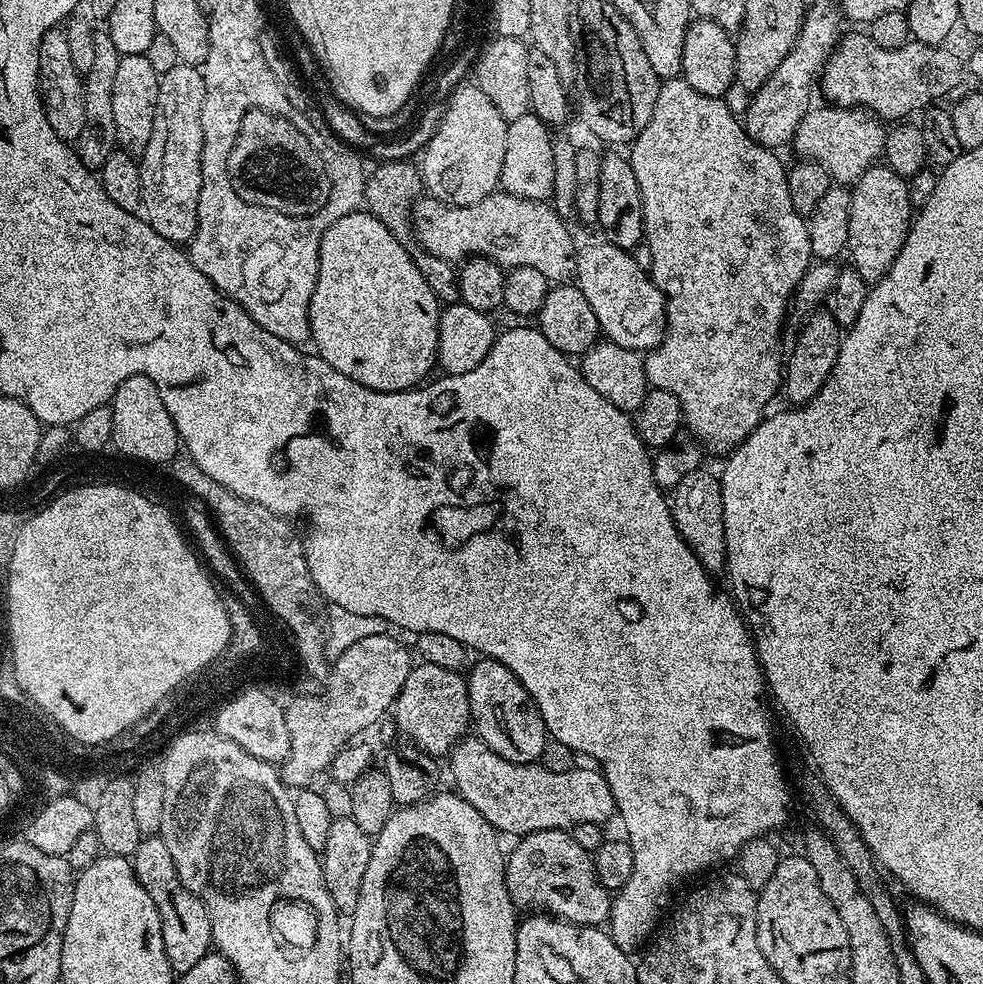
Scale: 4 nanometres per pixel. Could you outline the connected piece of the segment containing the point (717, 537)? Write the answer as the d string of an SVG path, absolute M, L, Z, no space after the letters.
M697 470L688 472L682 482L670 492L670 507L674 526L678 526L678 534L694 550L698 562L709 574L723 573L726 568L726 530L724 529L724 507L722 506L722 490L719 475Z

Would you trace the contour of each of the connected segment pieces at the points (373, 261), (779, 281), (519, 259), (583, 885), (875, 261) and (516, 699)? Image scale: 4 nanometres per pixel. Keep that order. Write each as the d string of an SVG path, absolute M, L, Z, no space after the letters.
M367 210L351 212L346 214L346 218L338 218L338 222L334 222L334 226L330 226L322 234L317 284L314 286L313 296L310 298L309 330L311 343L316 343L315 355L330 362L330 366L334 366L334 370L338 370L338 374L346 374L346 378L354 378L354 382L379 392L405 392L408 388L415 388L421 382L429 379L428 371L431 370L432 364L434 368L437 363L436 347L438 346L438 326L440 325L442 302L436 297L434 290L430 290L430 286L426 286L426 278L422 278L422 270L418 266L414 266L411 251L404 247L406 247L405 241L390 234L390 230L386 230L386 226L382 226L382 222L378 222L378 218L374 218Z
M673 78L661 83L658 102L654 102L654 114L650 122L646 122L646 130L642 130L642 134L638 134L638 138L632 141L630 151L634 178L638 178L642 194L644 243L648 244L653 259L650 275L658 290L662 290L668 306L668 329L664 331L662 342L644 356L646 378L652 388L661 388L678 398L684 415L683 427L689 428L693 432L689 433L707 451L709 448L710 451L717 452L720 458L724 458L765 419L764 407L781 391L782 352L780 356L779 350L776 349L776 339L784 328L784 315L788 312L788 304L790 308L790 301L795 297L800 279L814 260L808 221L798 214L798 210L794 210L794 202L790 202L786 164L776 157L779 155L773 149L762 147L757 140L749 136L741 117L727 109L723 98L698 94L698 90L694 90L694 86L687 84L683 78Z
M503 190L491 192L470 206L454 206L427 194L414 205L414 240L430 254L453 262L484 256L505 270L534 266L553 285L576 279L578 243L564 224L565 217L556 213L551 203L518 198Z
M555 828L554 830L538 830L530 832L527 836L521 836L515 841L516 844L512 848L512 853L507 853L504 861L504 881L506 882L506 890L510 894L513 904L520 910L543 910L549 916L555 916L557 920L568 920L571 924L584 924L588 928L607 925L608 916L612 913L613 893L609 889L602 886L602 882L596 873L596 862L593 853L587 852L582 846L578 846L578 842L574 842L571 831L563 828Z
M877 162L854 181L850 191L850 234L846 252L852 255L851 267L856 268L871 286L888 273L890 266L894 266L894 258L898 258L912 227L914 209L908 193L908 180L886 163Z
M480 658L477 661L477 664L473 663L466 672L469 714L474 732L476 728L475 735L483 740L486 746L490 746L494 754L510 762L537 763L542 754L542 746L546 746L550 737L534 698L530 698L526 686L522 686L519 678L506 670L500 660Z

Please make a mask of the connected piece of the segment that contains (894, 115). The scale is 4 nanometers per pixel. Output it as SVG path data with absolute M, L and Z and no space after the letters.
M852 32L841 35L840 42L824 62L824 68L818 77L818 88L824 91L829 105L838 108L862 108L875 114L884 122L900 122L911 112L919 113L933 102L940 102L960 83L966 80L966 64L948 49L948 46L935 44L918 44L909 42L906 46L883 48L872 40L871 35Z

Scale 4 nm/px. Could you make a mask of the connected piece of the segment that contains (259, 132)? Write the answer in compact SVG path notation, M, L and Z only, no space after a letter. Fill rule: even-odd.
M254 108L243 116L228 159L228 177L235 193L247 204L261 205L287 216L310 216L321 209L329 197L329 178L324 161L314 150L311 139L294 127L287 117L277 116L267 109Z

